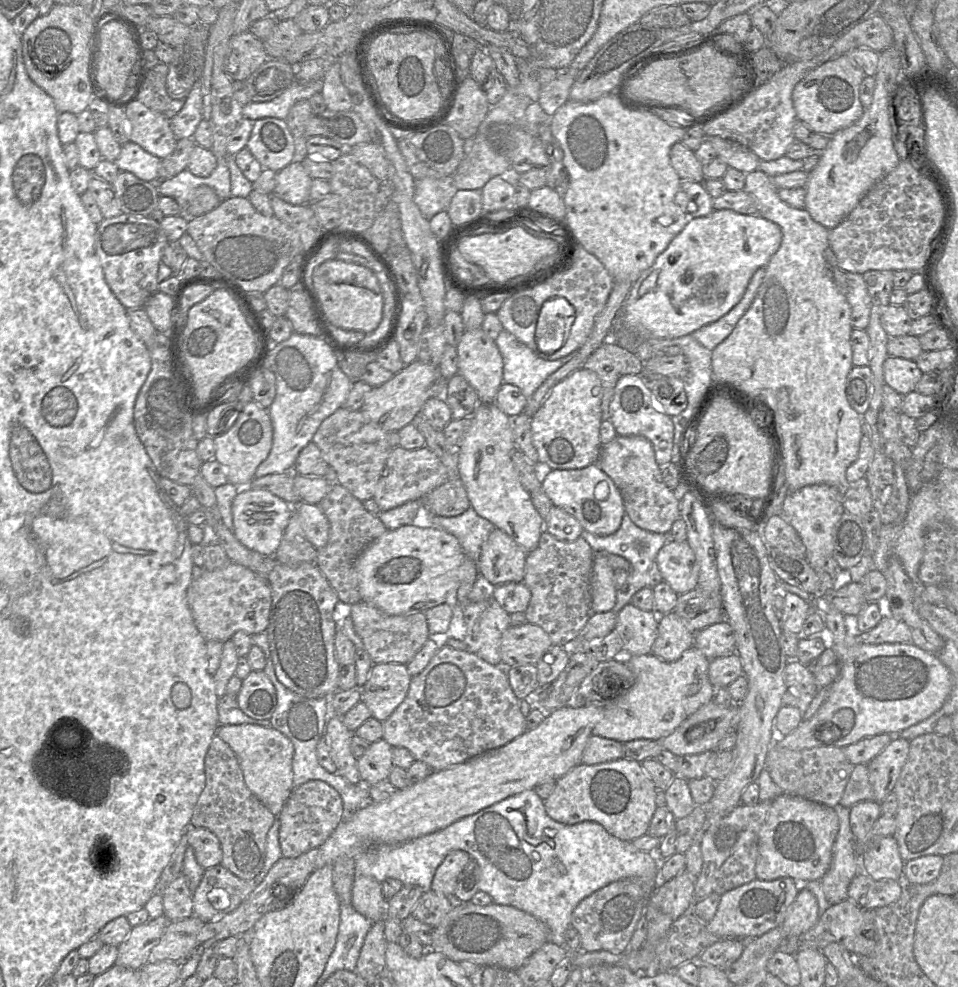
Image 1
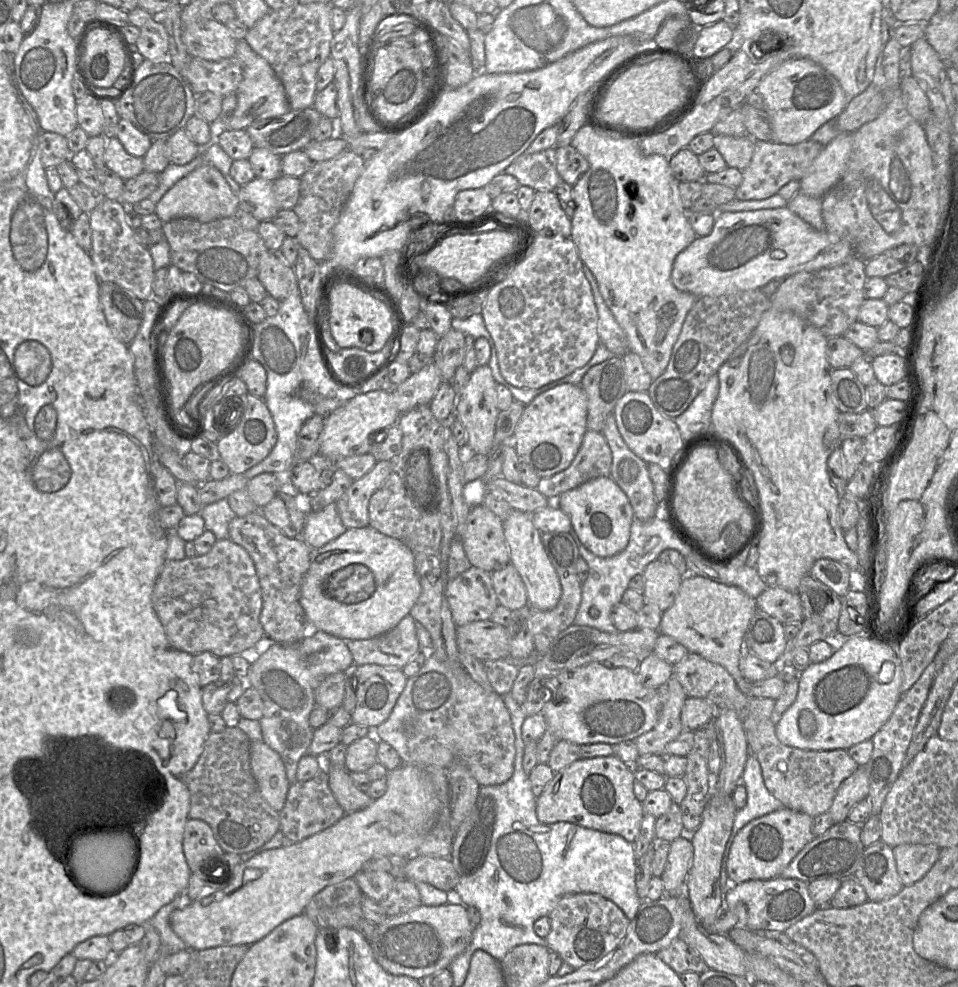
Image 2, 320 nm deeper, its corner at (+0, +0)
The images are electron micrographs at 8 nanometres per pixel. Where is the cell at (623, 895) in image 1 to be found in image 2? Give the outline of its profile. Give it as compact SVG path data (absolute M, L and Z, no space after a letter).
M595 893L563 896L548 917L551 929L545 937L547 948L558 953L562 960L575 970L588 965L600 964L607 959L623 941L631 921L615 903Z

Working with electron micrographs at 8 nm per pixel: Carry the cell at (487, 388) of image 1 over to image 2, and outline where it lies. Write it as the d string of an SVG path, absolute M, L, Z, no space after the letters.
M488 365L477 366L470 373L469 380L458 394L454 413L460 419L467 434L467 444L476 454L489 455L494 448L496 420L499 414L496 400L496 381Z

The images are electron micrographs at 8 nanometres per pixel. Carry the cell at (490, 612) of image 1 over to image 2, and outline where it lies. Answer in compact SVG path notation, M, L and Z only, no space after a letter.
M474 566L448 581L445 596L457 627L490 620L499 606L491 573Z

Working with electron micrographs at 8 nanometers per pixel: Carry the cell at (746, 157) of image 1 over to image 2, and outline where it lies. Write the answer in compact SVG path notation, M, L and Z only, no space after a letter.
M585 124L570 145L589 163L588 170L572 186L575 210L571 218L570 238L581 261L593 273L605 303L623 329L629 351L639 355L654 381L664 373L685 318L698 299L692 293L678 290L671 281L676 256L698 237L683 207L679 181L672 173L669 158L658 154L644 155L635 139L613 137Z

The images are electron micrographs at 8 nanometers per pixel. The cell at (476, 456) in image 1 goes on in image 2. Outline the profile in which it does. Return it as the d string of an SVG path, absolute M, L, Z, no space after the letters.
M513 509L503 521L503 529L510 550L510 563L520 574L527 591L528 605L538 610L555 608L561 598L559 576L541 540L541 532L534 526L530 514Z

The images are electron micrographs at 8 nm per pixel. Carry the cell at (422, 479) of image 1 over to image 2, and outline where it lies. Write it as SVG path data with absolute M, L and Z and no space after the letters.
M390 460L377 461L368 473L354 480L336 501L338 513L347 529L369 525L370 498L386 482L391 471Z

